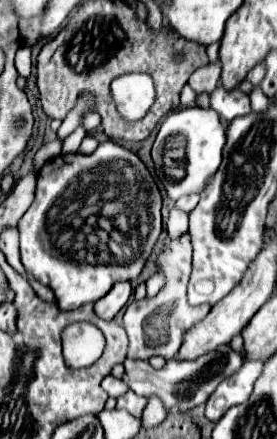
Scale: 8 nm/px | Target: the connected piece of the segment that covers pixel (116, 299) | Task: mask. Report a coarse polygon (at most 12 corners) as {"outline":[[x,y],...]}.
{"outline":[[120,281],[100,301],[94,313],[110,321],[128,303],[132,285]]}

